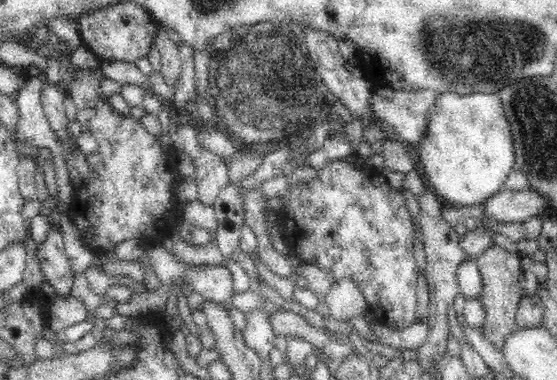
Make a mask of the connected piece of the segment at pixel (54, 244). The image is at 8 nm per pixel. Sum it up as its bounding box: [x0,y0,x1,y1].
[39,226,74,296]

